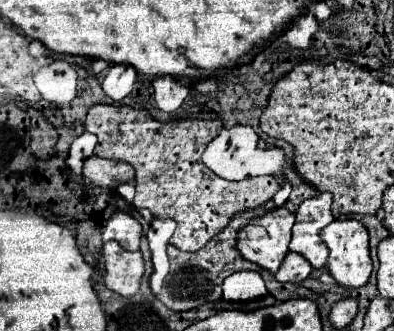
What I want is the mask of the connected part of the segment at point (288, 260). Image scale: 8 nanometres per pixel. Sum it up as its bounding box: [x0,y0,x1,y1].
[275,253,311,281]

